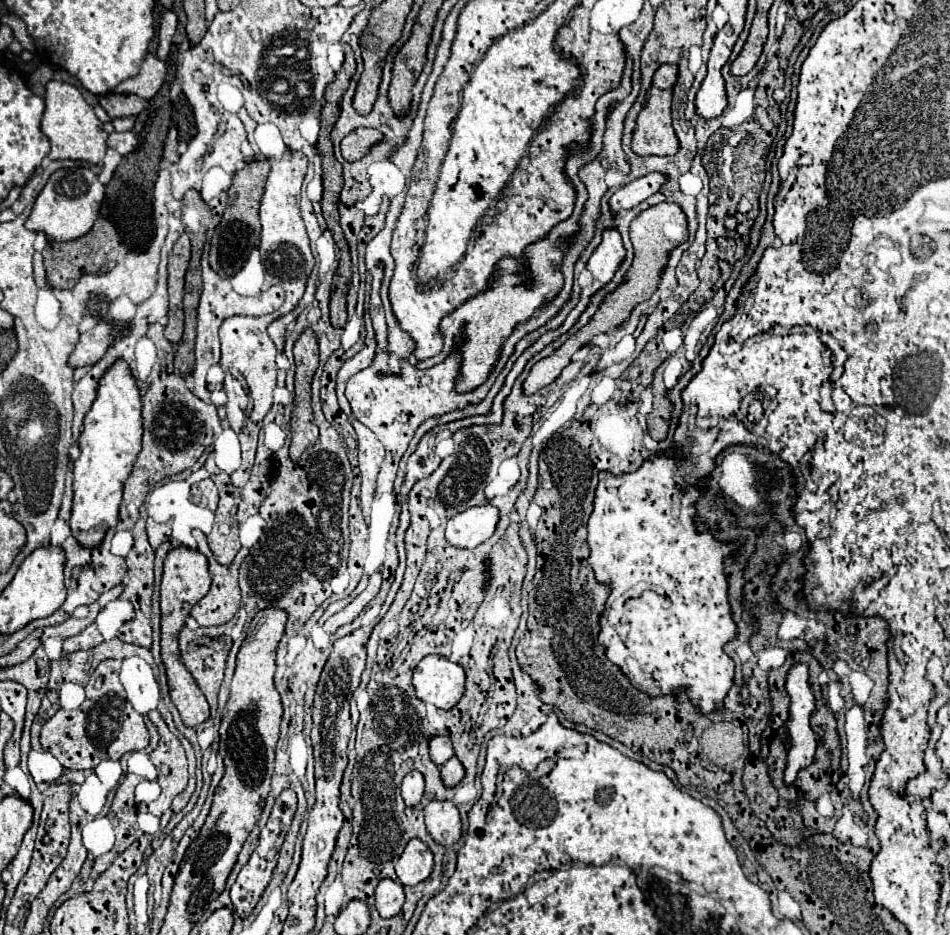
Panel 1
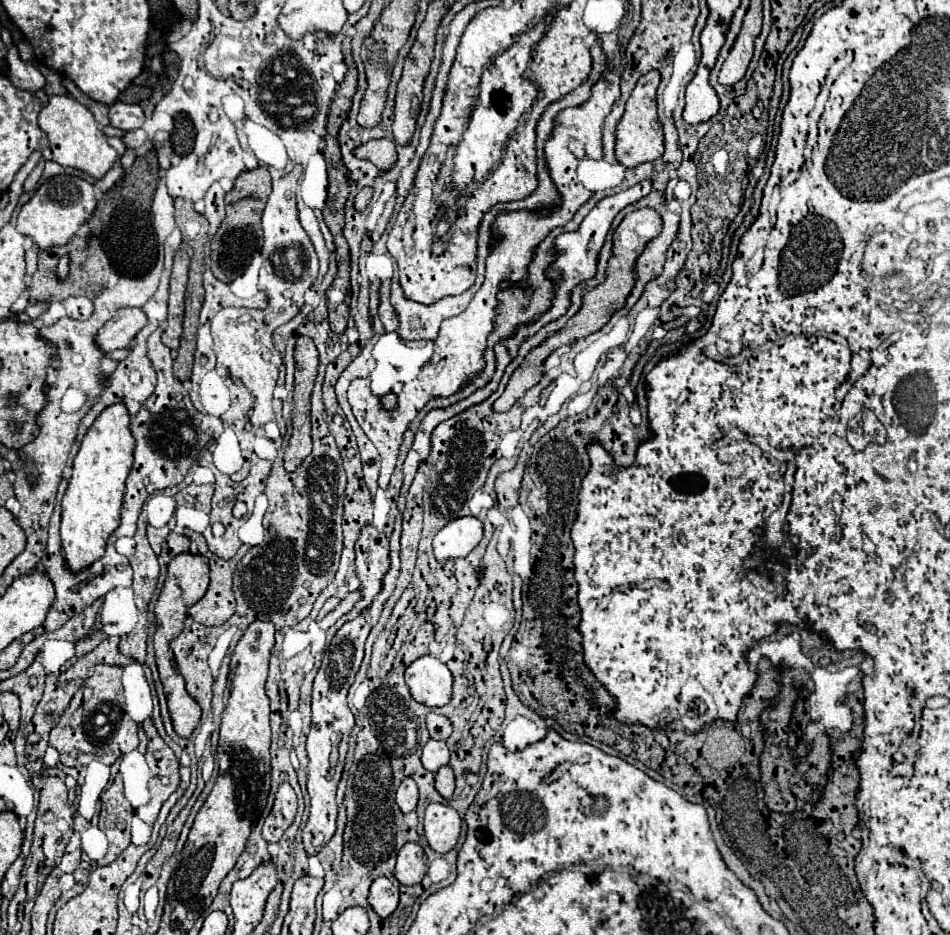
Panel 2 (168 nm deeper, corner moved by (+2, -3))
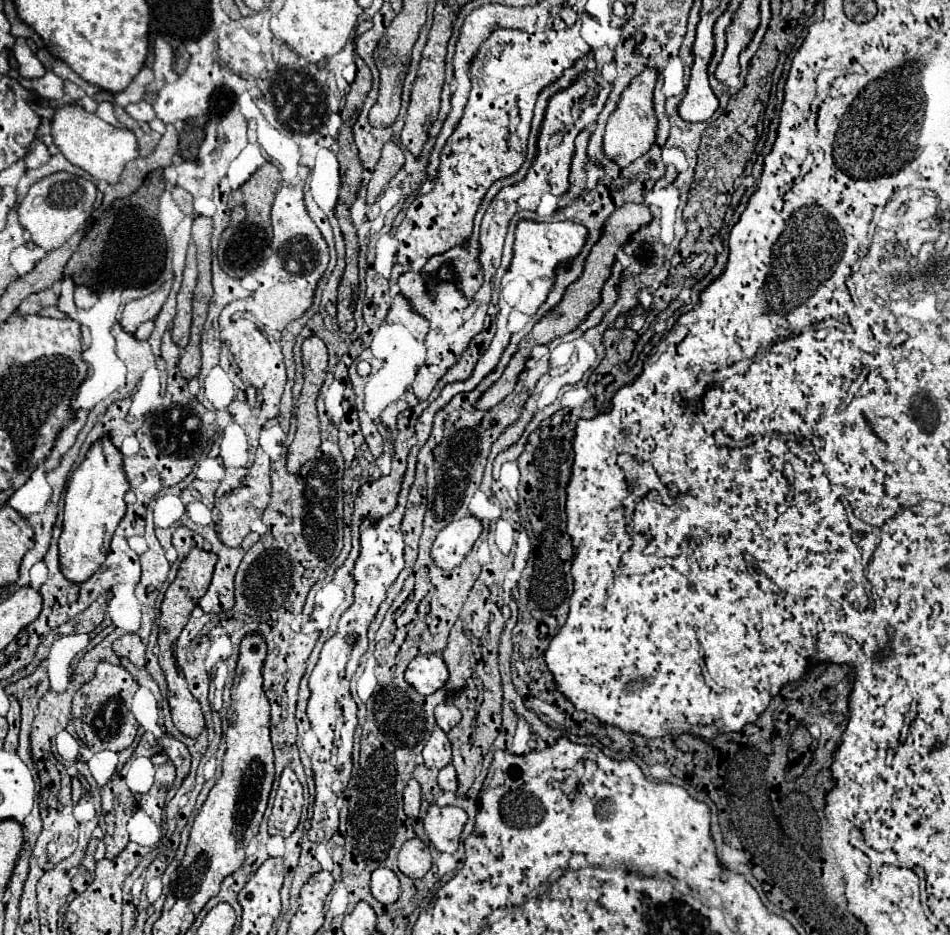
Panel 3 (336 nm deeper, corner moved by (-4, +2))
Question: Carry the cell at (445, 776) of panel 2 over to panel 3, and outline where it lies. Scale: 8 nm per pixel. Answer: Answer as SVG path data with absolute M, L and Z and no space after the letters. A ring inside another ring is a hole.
M453 764L441 768L437 780L439 780L441 790L445 790L445 792L457 792L457 772L455 772Z

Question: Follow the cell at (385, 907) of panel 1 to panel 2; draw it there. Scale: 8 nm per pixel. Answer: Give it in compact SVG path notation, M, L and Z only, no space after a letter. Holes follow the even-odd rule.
M377 877L369 889L369 903L379 917L389 917L397 909L399 889L387 877Z

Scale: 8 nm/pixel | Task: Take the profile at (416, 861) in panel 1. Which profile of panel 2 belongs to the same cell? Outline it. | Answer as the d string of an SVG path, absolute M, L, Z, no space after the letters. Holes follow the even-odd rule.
M405 843L397 855L395 879L401 885L417 885L427 873L427 857L419 843Z

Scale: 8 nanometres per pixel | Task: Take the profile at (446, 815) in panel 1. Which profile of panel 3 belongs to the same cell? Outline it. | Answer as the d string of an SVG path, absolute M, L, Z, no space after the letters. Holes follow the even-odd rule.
M431 804L425 816L425 832L431 844L439 852L455 852L459 846L459 836L467 822L467 812L457 806L437 806Z

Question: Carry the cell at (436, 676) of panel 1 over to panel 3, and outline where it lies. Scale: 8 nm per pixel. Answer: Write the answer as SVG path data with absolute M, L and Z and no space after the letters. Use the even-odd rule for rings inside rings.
M423 654L411 660L405 672L405 680L419 692L419 694L433 694L445 686L449 680L447 664L437 654Z

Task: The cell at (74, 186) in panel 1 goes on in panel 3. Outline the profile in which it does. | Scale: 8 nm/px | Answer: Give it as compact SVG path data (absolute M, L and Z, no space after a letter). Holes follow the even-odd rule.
M55 172L29 188L25 200L19 204L19 222L37 246L51 252L63 246L91 216L95 194L97 188L91 180L73 176L69 172Z

